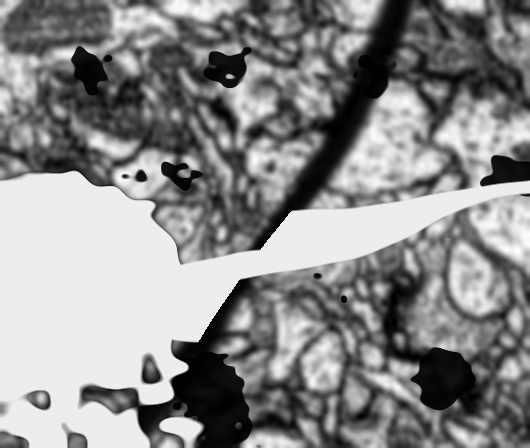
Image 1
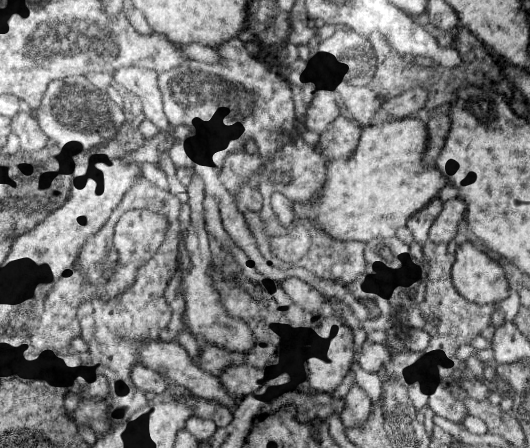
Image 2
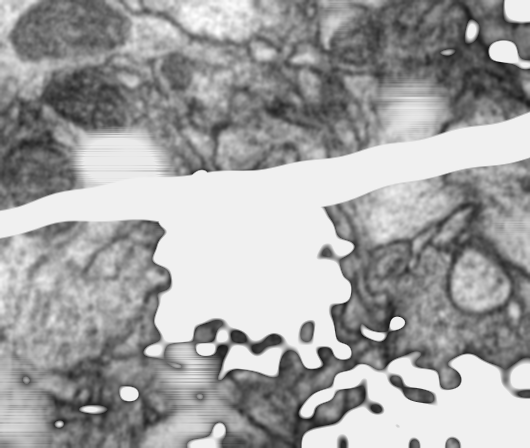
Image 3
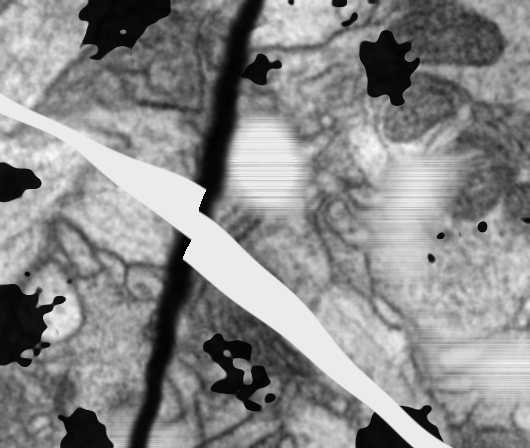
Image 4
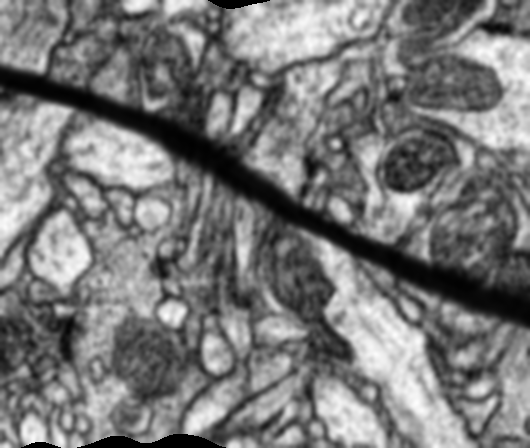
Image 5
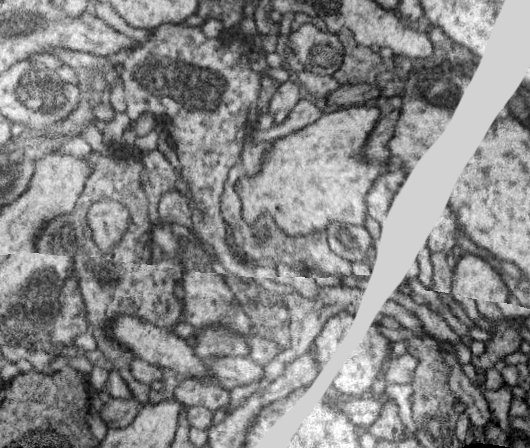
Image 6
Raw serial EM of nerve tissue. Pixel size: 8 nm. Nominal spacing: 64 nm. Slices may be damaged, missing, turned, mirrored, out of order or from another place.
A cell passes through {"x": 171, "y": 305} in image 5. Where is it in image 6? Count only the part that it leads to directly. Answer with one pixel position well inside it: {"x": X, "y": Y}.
{"x": 401, "y": 372}

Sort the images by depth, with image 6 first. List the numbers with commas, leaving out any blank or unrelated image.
6, 2, 1, 3, 4, 5

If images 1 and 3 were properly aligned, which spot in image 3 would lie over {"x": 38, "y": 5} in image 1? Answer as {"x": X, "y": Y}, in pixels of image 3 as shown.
{"x": 50, "y": 6}

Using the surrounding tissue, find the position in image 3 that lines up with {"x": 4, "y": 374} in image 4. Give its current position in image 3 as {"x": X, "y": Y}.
{"x": 527, "y": 350}

